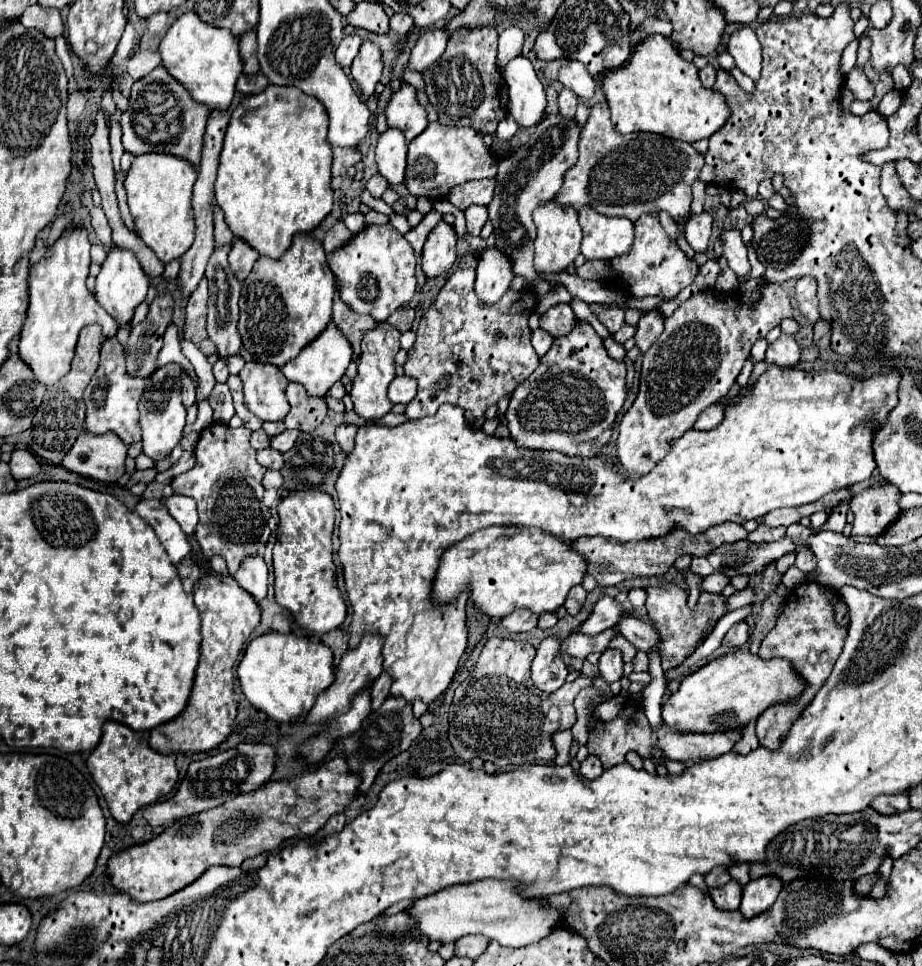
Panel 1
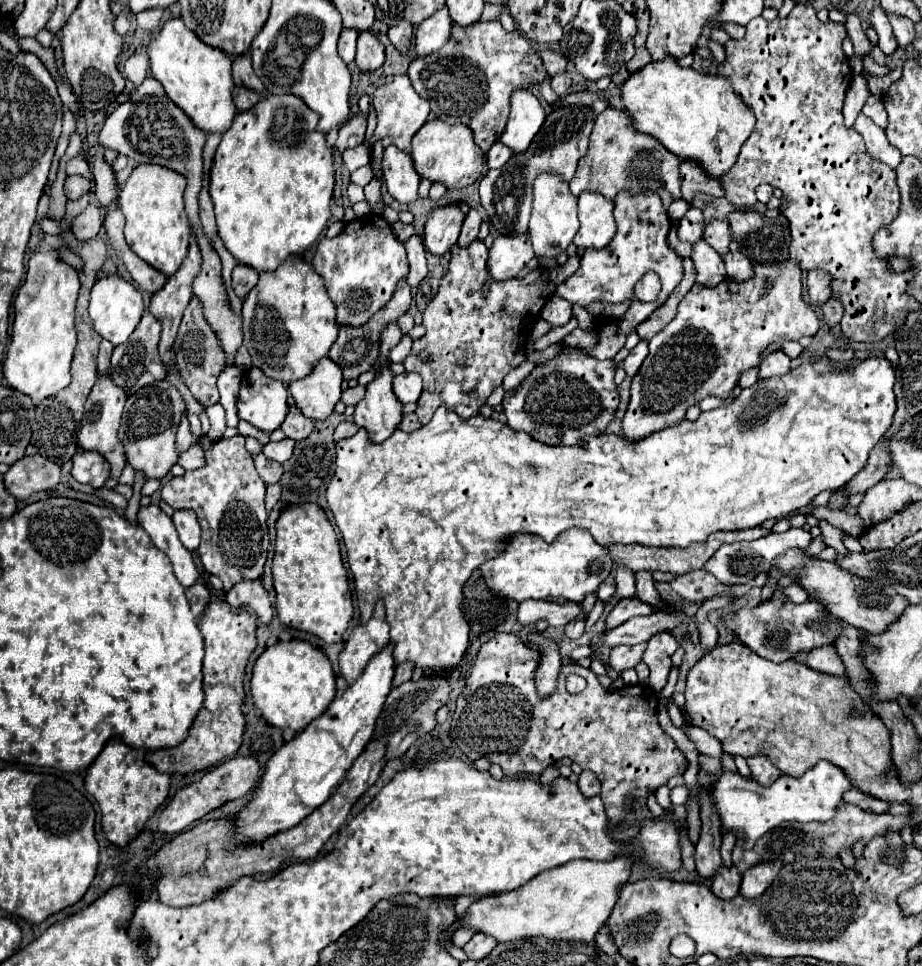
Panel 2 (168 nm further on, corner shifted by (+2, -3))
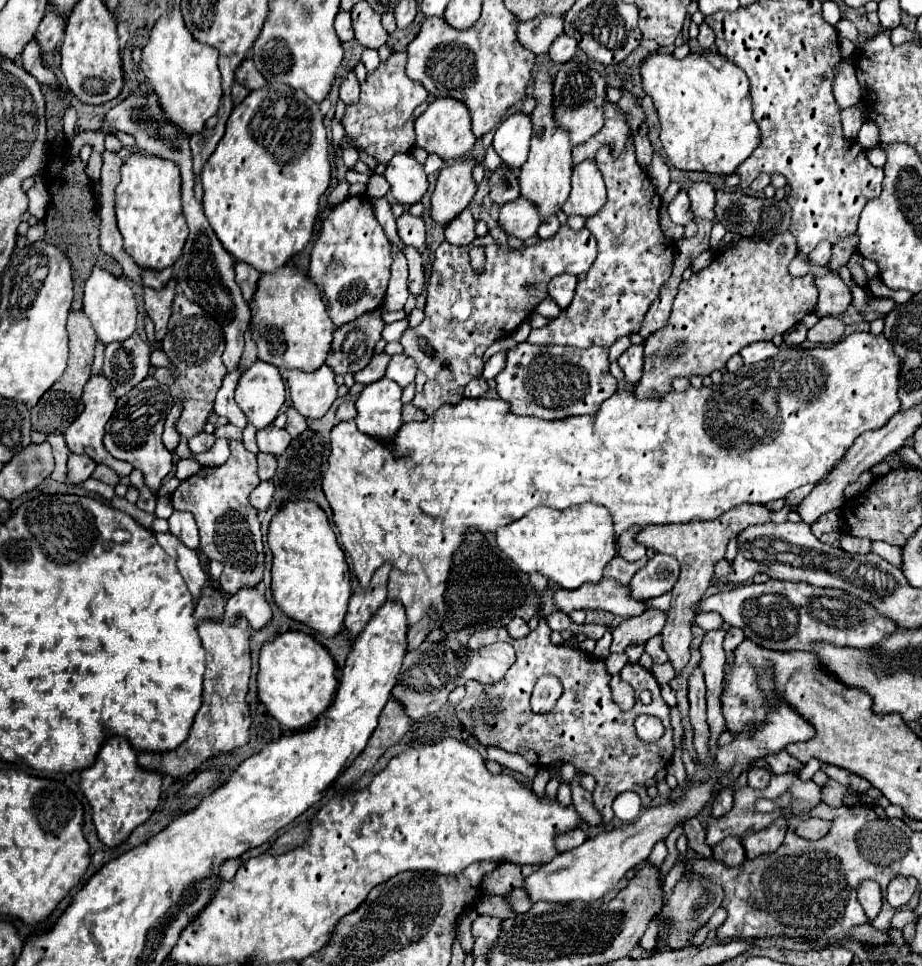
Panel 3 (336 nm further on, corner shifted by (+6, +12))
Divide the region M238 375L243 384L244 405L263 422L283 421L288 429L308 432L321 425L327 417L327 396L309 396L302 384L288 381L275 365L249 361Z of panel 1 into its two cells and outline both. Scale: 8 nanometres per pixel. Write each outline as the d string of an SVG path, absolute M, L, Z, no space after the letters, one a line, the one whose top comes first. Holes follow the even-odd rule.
M249 361L238 373L243 384L243 402L253 416L264 421L283 421L290 410L286 388L288 379L280 368Z
M289 381L285 393L290 405L283 420L286 428L308 432L323 423L329 411L327 396L309 396L302 384L294 381Z

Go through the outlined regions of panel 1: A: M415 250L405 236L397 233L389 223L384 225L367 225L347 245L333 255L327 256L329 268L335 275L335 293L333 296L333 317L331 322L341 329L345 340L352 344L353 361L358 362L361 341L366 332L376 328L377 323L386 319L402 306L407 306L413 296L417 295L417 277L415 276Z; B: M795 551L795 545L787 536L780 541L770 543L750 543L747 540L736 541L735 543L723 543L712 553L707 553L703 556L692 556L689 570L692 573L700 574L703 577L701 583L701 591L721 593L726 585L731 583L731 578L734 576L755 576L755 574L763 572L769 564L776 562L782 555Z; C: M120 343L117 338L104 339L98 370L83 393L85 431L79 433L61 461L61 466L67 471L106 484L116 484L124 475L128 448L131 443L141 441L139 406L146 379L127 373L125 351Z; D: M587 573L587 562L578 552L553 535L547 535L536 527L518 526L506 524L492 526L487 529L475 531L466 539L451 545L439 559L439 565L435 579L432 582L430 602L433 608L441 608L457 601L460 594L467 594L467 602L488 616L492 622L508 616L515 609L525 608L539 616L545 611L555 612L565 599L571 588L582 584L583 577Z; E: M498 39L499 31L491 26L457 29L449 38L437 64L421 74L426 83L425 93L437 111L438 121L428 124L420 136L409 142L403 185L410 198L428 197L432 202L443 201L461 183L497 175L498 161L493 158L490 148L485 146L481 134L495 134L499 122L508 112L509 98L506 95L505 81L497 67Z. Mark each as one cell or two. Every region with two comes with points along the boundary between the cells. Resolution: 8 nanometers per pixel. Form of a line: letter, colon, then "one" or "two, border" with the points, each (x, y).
A: two, border (336, 280), (341, 300), (353, 310), (368, 314), (376, 323)
B: two, border (704, 576), (717, 571), (730, 578)
C: two, border (85, 431), (94, 433), (112, 431), (128, 446)
D: one
E: two, border (438, 120), (440, 123), (447, 125), (465, 125), (474, 128), (480, 134)

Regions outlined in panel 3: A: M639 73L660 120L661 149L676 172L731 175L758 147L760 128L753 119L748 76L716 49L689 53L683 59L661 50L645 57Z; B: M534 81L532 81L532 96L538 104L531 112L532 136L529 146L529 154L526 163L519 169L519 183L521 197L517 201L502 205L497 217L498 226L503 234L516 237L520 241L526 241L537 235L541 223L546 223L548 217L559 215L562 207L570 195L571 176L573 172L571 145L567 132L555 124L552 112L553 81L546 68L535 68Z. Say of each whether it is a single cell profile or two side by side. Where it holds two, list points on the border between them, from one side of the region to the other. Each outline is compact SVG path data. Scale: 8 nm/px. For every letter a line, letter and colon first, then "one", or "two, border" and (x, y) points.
A: one
B: two, border (521, 196), (533, 205), (541, 222)

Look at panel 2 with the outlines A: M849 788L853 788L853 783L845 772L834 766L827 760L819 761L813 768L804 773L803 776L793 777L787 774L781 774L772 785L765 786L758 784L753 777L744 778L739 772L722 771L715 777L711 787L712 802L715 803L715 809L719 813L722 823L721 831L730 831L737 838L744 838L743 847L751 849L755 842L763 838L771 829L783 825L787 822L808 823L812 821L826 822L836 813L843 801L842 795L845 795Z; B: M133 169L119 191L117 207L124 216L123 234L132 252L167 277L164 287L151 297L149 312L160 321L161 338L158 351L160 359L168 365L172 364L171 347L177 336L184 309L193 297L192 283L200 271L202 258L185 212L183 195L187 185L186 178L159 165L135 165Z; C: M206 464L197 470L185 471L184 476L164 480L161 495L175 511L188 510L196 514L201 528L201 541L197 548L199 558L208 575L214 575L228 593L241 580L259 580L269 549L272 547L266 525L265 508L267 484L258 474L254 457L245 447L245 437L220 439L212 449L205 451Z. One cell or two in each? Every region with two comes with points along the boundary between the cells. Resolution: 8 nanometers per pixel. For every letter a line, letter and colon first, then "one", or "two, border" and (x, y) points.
A: one
B: two, border (192, 234), (189, 237), (187, 253), (181, 264), (167, 277)
C: one

